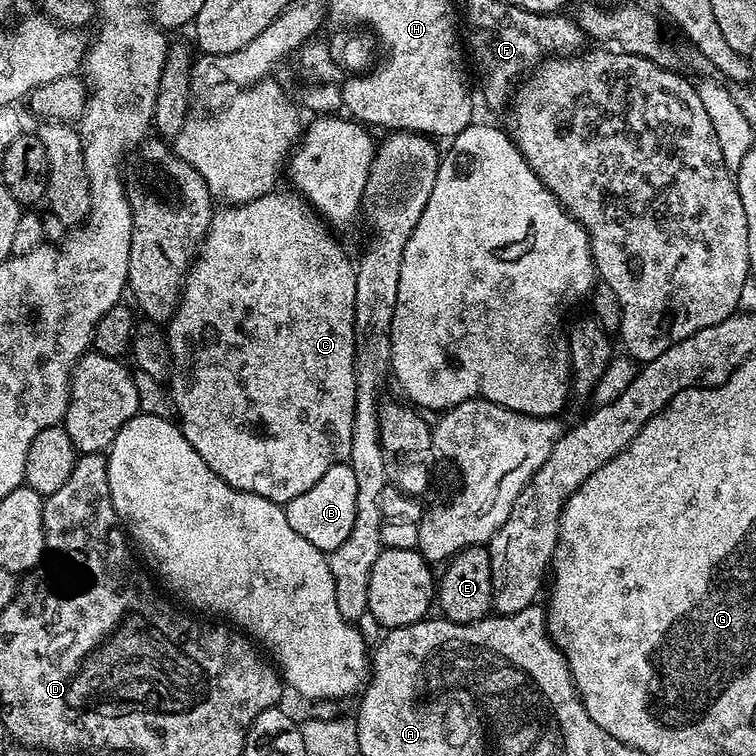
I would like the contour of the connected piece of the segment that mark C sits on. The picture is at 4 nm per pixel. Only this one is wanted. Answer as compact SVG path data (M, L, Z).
M273 190L245 204L221 207L224 208L221 212L220 209L213 211L212 225L188 270L180 305L166 325L166 337L172 355L170 393L177 404L178 423L186 442L198 450L202 462L206 462L222 482L283 506L298 498L298 494L306 494L332 464L345 463L352 449L356 414L356 264L336 241L337 233L299 192L280 191Z

